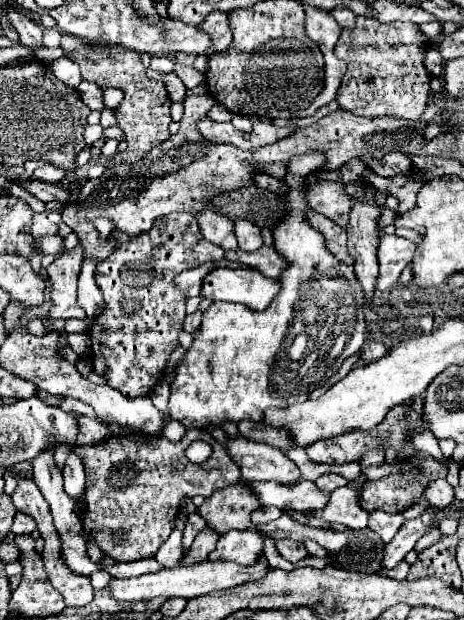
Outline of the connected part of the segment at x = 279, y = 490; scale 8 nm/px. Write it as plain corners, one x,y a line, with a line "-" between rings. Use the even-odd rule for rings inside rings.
298,481
294,487
278,483
250,483
262,505
274,505
278,509
324,509
330,501
330,493
316,487
312,481

